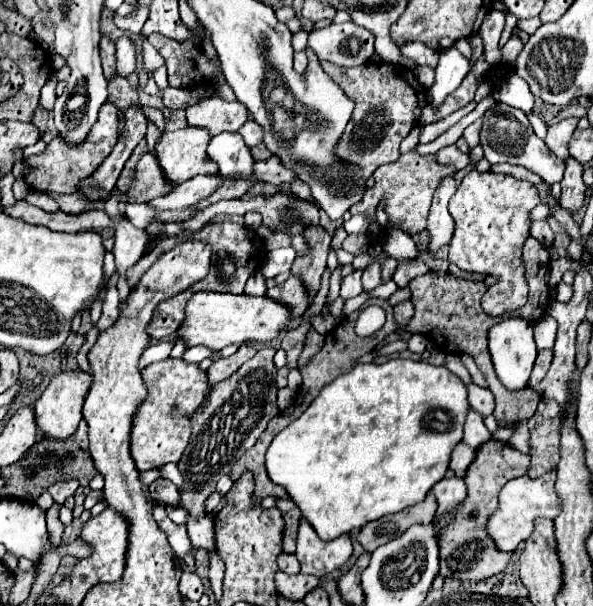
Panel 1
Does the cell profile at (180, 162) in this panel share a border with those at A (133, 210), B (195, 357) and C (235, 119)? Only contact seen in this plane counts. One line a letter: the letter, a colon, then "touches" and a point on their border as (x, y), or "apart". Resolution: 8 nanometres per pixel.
A: apart
B: apart
C: touches (201, 127)

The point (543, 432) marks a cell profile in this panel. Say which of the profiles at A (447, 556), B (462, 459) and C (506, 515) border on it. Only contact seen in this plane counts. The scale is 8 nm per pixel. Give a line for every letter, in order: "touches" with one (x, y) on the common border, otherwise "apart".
A: touches (529, 463)
B: apart
C: touches (540, 476)

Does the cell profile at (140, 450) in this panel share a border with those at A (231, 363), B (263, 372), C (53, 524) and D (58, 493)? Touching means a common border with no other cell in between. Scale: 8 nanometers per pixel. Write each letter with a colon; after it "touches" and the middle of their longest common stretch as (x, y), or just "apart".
A: touches (208, 380)
B: touches (190, 426)
C: apart
D: apart

